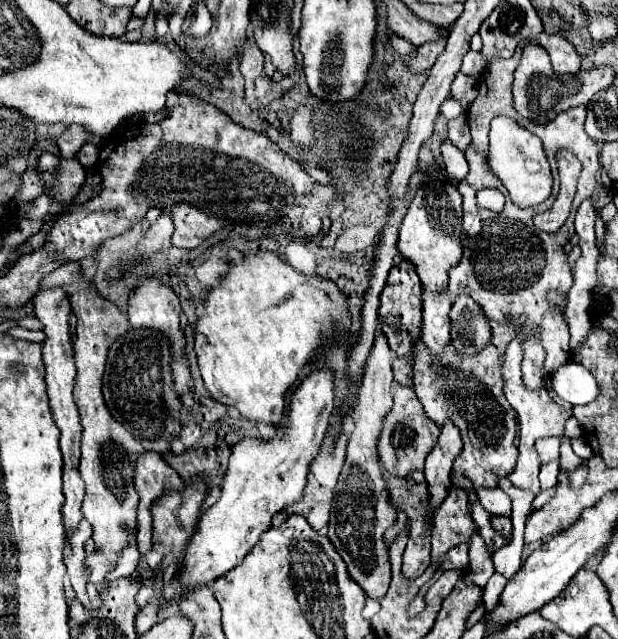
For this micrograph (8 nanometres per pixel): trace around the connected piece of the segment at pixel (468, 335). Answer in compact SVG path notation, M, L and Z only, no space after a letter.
M459 295L451 307L451 341L459 355L477 355L491 341L491 325L485 311L469 297Z

